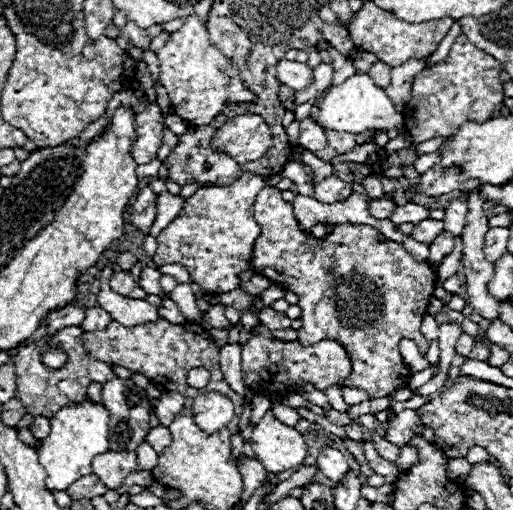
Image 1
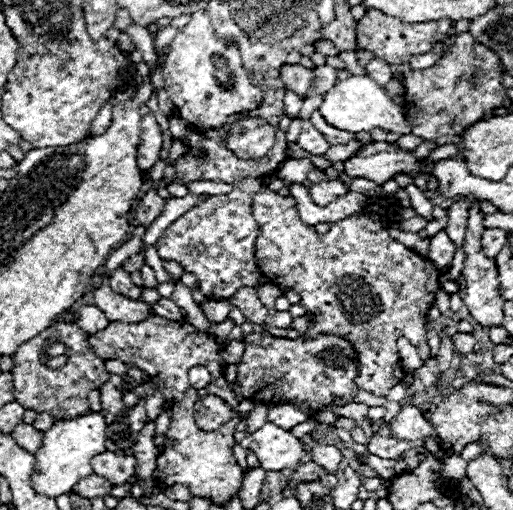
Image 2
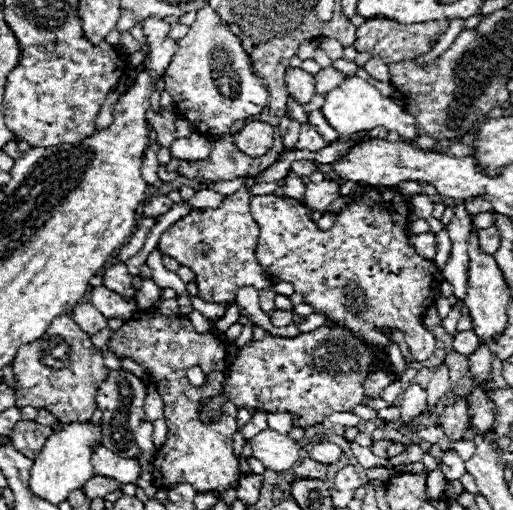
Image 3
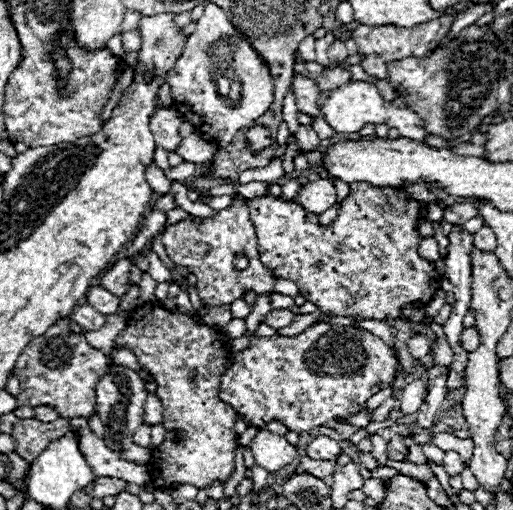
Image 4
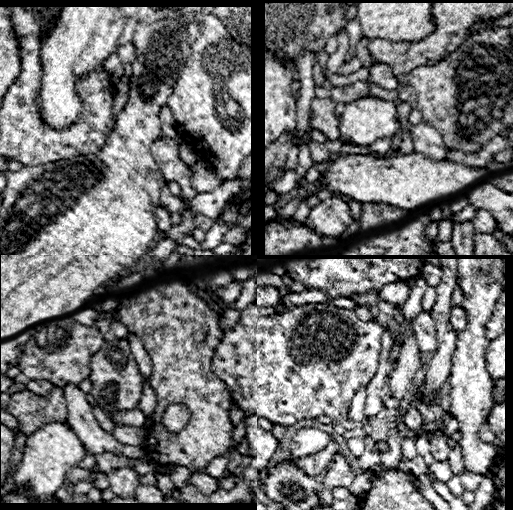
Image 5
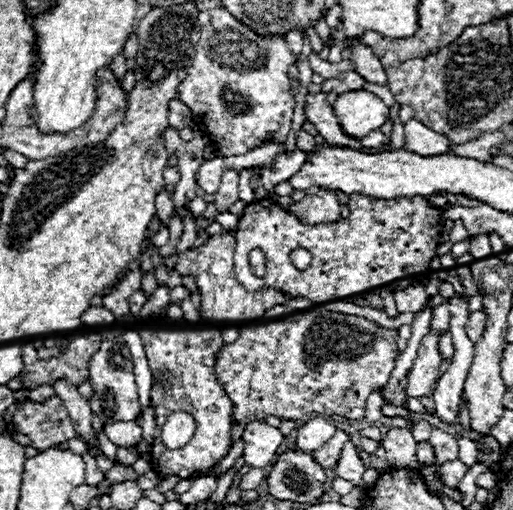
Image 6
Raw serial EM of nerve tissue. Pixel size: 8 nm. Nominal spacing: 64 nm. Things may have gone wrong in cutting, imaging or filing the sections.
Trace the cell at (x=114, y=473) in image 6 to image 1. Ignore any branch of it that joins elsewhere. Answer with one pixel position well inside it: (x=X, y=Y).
(x=87, y=487)

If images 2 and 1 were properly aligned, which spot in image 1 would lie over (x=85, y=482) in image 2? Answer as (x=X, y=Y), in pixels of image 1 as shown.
(x=85, y=482)

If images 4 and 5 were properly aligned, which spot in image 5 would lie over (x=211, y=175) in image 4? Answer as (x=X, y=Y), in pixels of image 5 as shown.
(x=214, y=208)

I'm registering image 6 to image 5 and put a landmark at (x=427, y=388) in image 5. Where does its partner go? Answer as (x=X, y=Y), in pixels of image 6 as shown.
(x=439, y=393)

